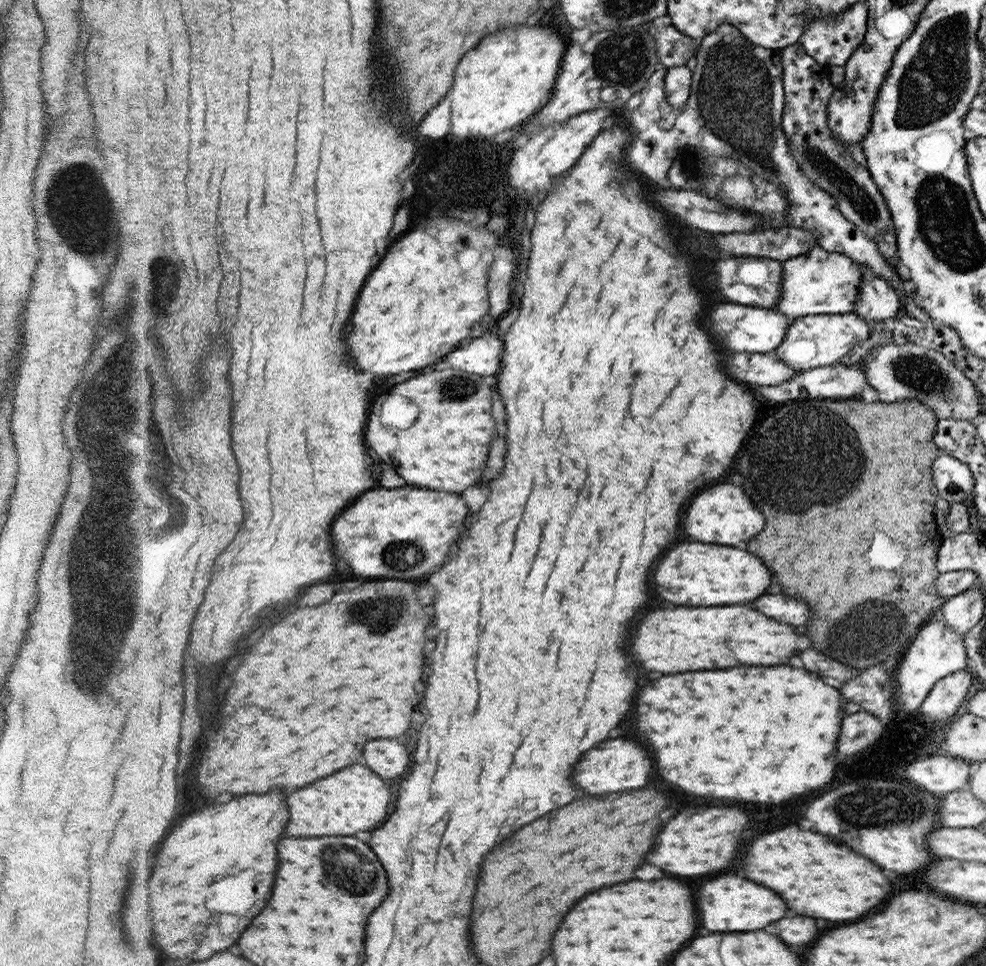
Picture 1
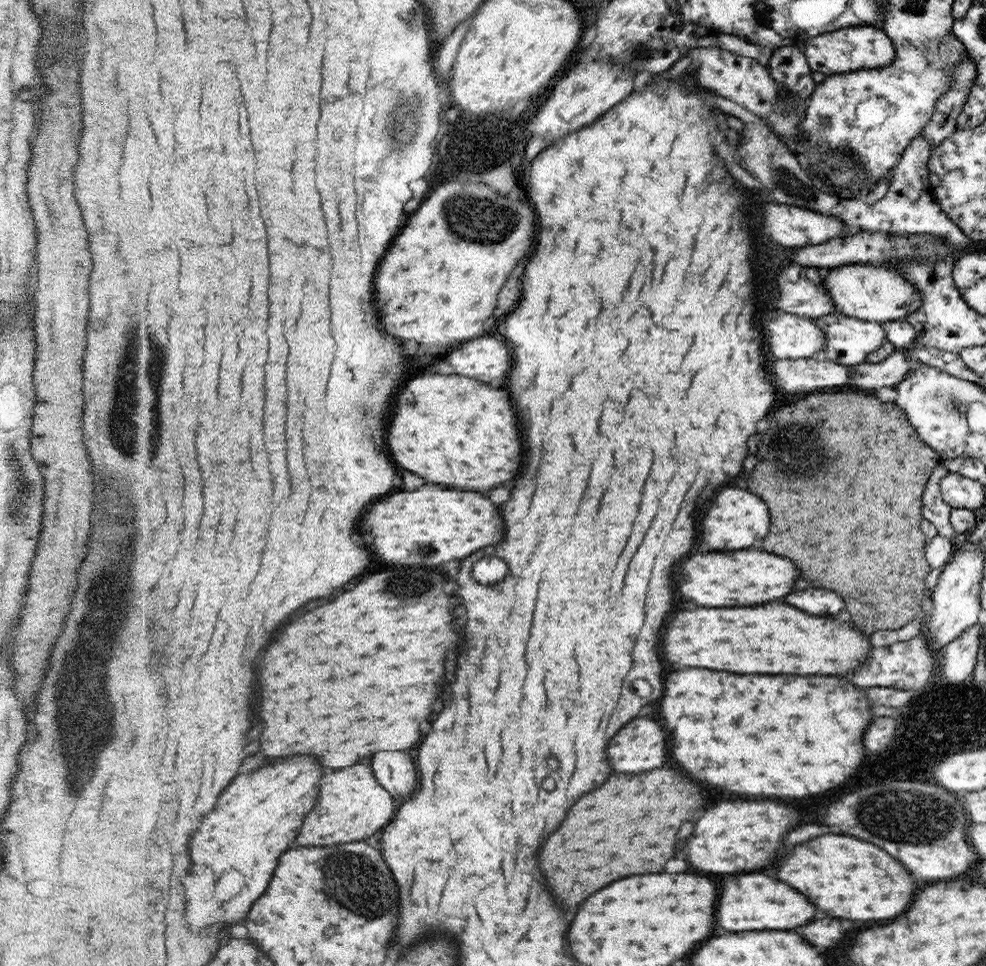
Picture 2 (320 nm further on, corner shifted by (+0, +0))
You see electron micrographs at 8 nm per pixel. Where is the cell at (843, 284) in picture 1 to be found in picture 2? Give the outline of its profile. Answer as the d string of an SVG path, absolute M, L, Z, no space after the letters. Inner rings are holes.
M856 263L822 270L822 272L828 272L823 274L823 283L835 304L836 312L847 317L877 323L905 320L909 314L923 305L923 296L918 286L887 266Z

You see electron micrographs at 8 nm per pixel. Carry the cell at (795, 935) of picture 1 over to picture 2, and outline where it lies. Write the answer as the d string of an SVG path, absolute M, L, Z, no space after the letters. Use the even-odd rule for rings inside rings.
M822 918L822 920L814 920L802 928L796 930L798 934L802 934L802 938L806 938L808 942L814 942L814 946L824 946L824 948L834 948L840 944L840 940L844 940L846 932L840 926L840 920L836 918Z

